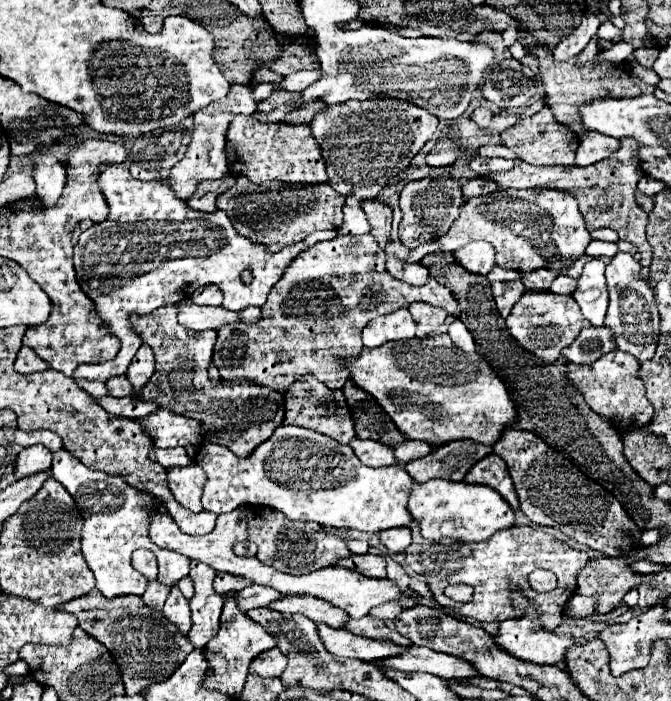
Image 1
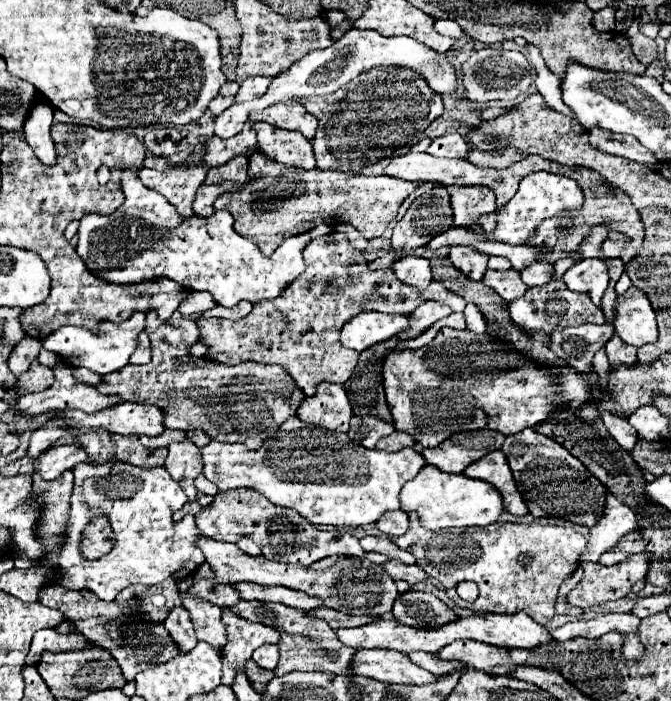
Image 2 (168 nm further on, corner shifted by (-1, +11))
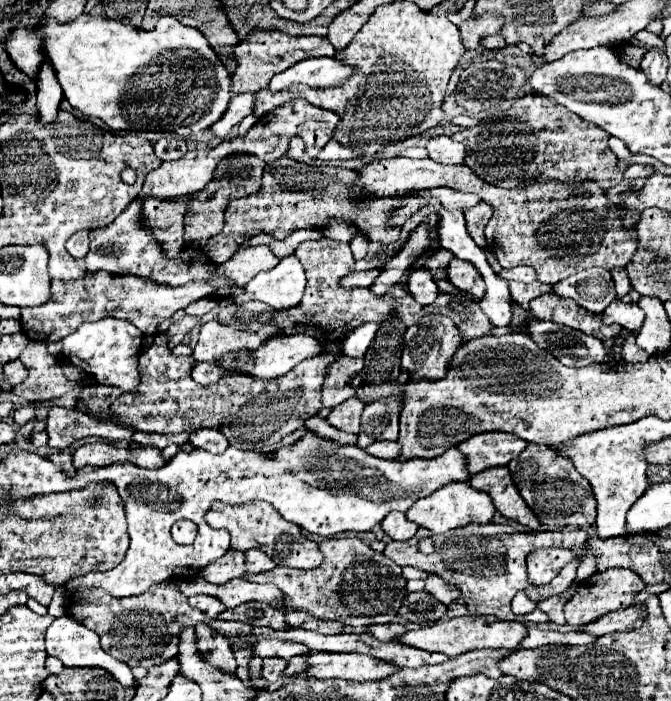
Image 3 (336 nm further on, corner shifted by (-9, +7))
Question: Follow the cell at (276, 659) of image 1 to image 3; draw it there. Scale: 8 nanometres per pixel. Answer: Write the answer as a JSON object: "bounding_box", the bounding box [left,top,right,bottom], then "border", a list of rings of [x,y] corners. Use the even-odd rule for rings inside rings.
{"bounding_box":[262,657,286,681],"border":[[[270,657],[270,659],[264,659],[264,665],[262,665],[262,677],[268,679],[268,681],[276,681],[282,671],[286,669],[286,661],[280,659],[280,657]]]}

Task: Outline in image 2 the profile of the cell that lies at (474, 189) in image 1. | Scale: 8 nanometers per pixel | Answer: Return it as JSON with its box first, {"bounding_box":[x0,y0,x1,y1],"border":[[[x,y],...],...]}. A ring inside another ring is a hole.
{"bounding_box":[450,185,496,227],"border":[[[484,185],[456,187],[450,199],[456,227],[466,227],[480,215],[486,215],[496,209],[496,193]]]}

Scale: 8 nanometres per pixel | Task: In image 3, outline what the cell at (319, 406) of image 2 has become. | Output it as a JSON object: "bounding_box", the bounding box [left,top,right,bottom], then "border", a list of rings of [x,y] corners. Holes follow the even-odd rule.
{"bounding_box":[326,397,364,433],"border":[[[352,397],[352,399],[346,399],[344,403],[336,405],[326,419],[336,429],[342,429],[348,433],[358,433],[362,409],[364,409],[364,403],[358,397]]]}

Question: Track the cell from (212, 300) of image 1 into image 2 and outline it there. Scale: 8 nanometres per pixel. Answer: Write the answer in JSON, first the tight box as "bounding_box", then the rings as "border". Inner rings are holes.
{"bounding_box":[178,291,216,317],"border":[[[190,291],[188,297],[180,303],[180,309],[178,309],[178,311],[180,311],[184,317],[188,317],[188,315],[204,313],[204,311],[212,309],[214,305],[216,305],[216,301],[214,301],[212,293],[208,293],[208,291]]]}

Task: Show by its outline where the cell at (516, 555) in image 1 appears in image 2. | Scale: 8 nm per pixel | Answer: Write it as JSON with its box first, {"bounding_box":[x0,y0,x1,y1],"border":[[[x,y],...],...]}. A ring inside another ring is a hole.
{"bounding_box":[394,513,586,625],"border":[[[410,513],[410,527],[408,533],[402,537],[394,539],[394,543],[412,553],[416,559],[416,565],[420,565],[430,577],[438,579],[444,585],[444,591],[450,599],[456,601],[458,607],[472,609],[472,611],[488,611],[488,613],[516,613],[516,611],[526,611],[534,621],[540,625],[548,623],[556,611],[556,595],[566,577],[574,573],[574,569],[580,563],[580,555],[586,549],[586,537],[570,527],[560,527],[560,525],[538,525],[538,523],[504,523],[496,521],[488,527],[460,527],[460,529],[442,529],[442,531],[426,531],[416,513]],[[528,555],[530,559],[524,563],[522,557]],[[458,581],[474,581],[480,589],[480,595],[474,603],[462,601],[454,587]]]}

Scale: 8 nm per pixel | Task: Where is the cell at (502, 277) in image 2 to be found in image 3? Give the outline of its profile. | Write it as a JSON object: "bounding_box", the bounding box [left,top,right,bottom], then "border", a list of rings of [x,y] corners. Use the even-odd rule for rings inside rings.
{"bounding_box":[510,281,550,309],"border":[[[510,281],[510,289],[512,289],[512,299],[522,307],[522,309],[528,309],[530,301],[544,295],[544,293],[550,293],[550,285],[544,285],[540,281],[532,281],[532,283],[516,283],[516,281]]]}

